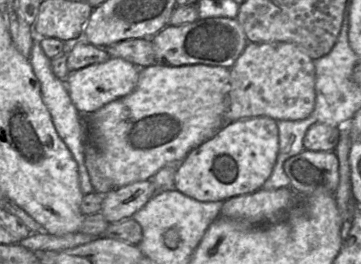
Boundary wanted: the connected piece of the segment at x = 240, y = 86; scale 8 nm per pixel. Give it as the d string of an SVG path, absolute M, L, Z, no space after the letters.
M248 42L230 67L229 91L225 97L223 124L258 116L274 120L307 118L315 106L314 61L290 42Z

